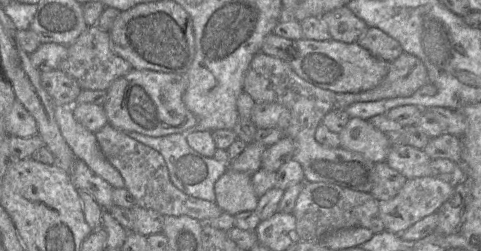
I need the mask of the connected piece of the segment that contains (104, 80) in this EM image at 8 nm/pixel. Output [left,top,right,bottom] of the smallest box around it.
[58,25,132,90]

